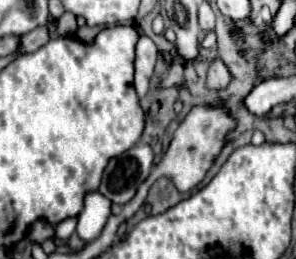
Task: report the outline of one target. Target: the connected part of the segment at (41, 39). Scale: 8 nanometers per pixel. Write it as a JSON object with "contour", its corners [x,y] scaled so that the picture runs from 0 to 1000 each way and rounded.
{"contour":[[[125,104],[118,120],[64,143],[64,205],[91,212],[91,205],[105,205],[105,197],[125,197],[125,189],[145,181],[159,158],[166,158],[159,104]]]}

